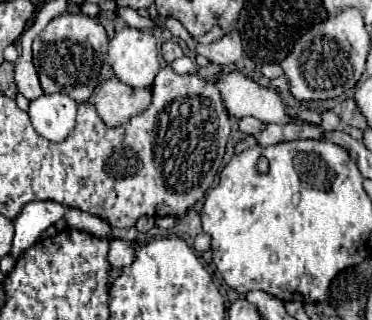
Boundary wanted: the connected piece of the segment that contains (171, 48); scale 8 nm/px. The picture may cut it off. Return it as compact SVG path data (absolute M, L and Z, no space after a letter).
M168 39L168 41L164 41L164 43L162 43L160 53L162 53L162 57L166 59L166 63L172 63L174 59L178 59L178 57L182 57L182 55L184 55L184 53L182 53L182 49L180 49L180 45L178 45L176 41L172 41L172 39Z

